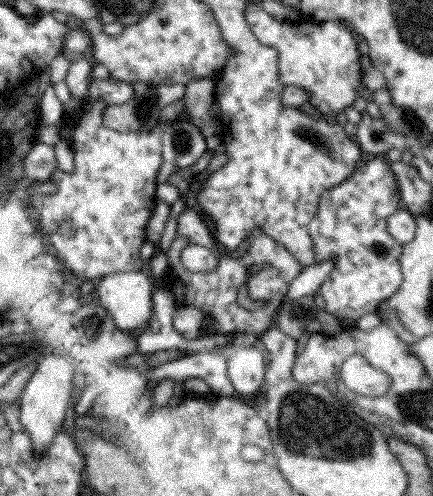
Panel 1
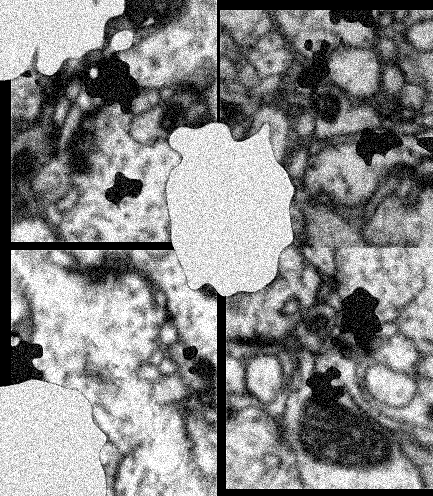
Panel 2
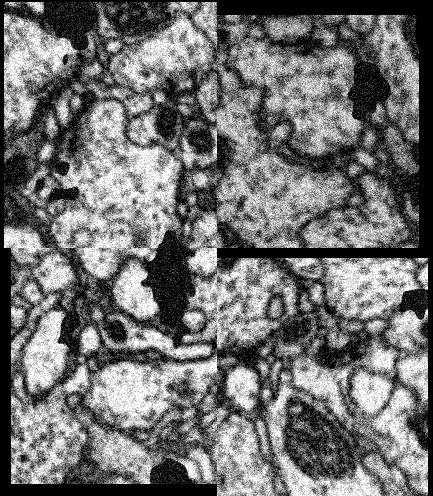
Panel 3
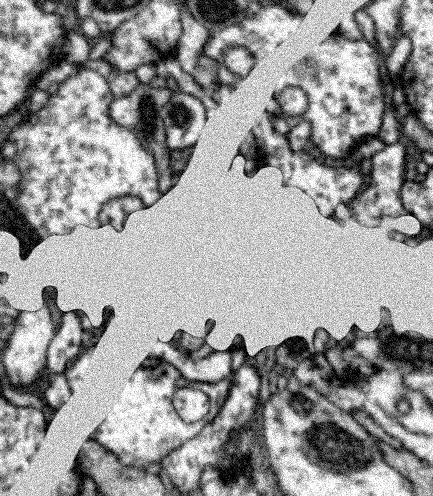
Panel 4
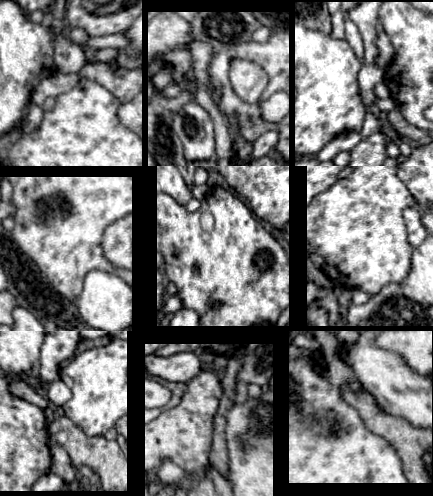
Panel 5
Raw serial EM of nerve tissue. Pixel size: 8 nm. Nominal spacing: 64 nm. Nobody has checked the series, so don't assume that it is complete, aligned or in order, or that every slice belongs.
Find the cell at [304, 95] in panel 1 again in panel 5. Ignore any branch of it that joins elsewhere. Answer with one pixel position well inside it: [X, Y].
[268, 140]

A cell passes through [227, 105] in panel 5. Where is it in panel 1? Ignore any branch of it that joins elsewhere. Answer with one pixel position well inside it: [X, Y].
[322, 58]

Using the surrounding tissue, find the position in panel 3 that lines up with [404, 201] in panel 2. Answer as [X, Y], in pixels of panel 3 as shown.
[193, 420]

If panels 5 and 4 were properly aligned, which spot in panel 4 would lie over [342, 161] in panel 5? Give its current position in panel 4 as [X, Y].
[364, 175]

